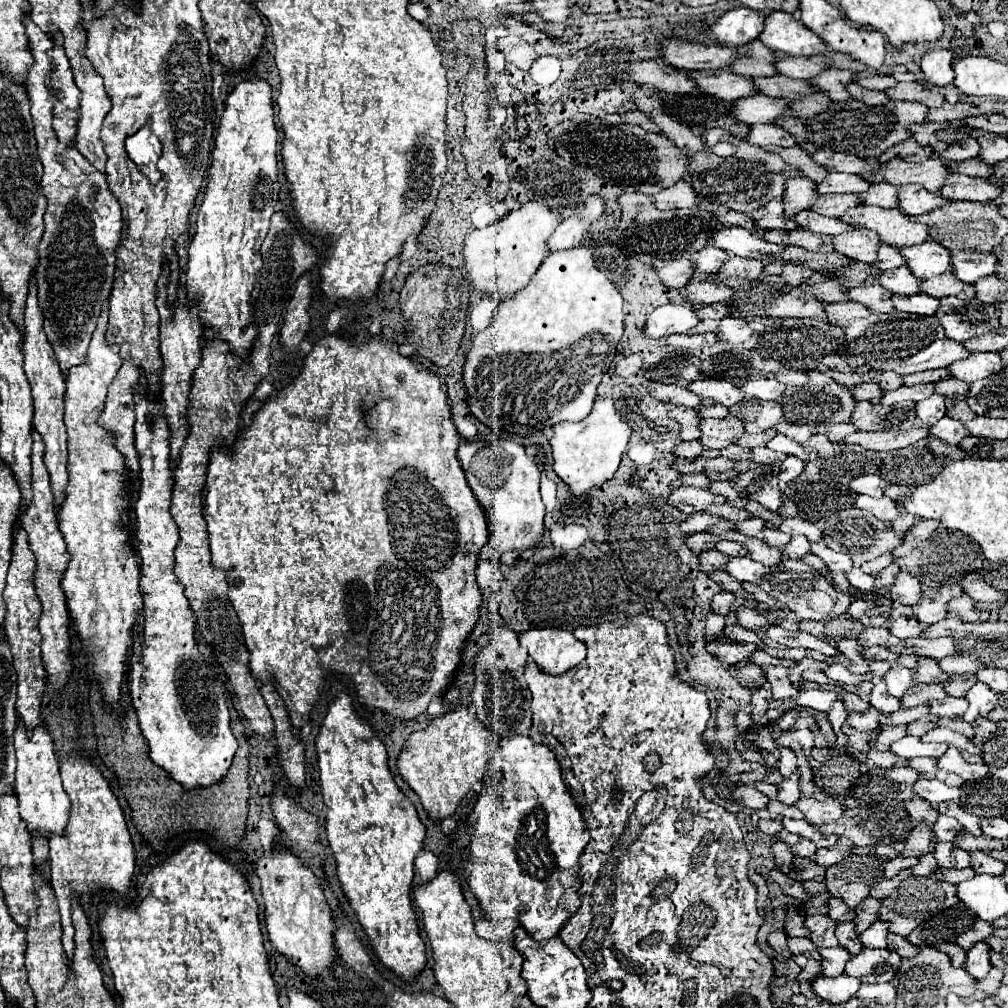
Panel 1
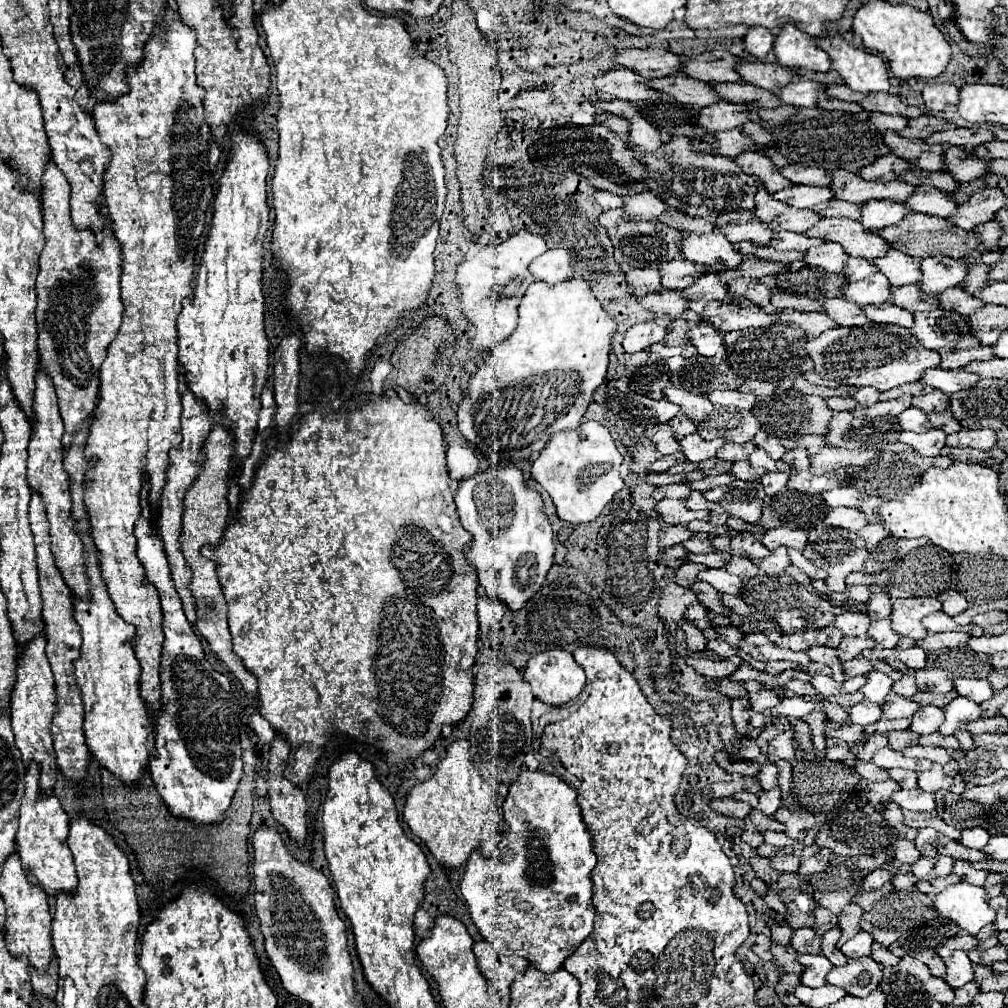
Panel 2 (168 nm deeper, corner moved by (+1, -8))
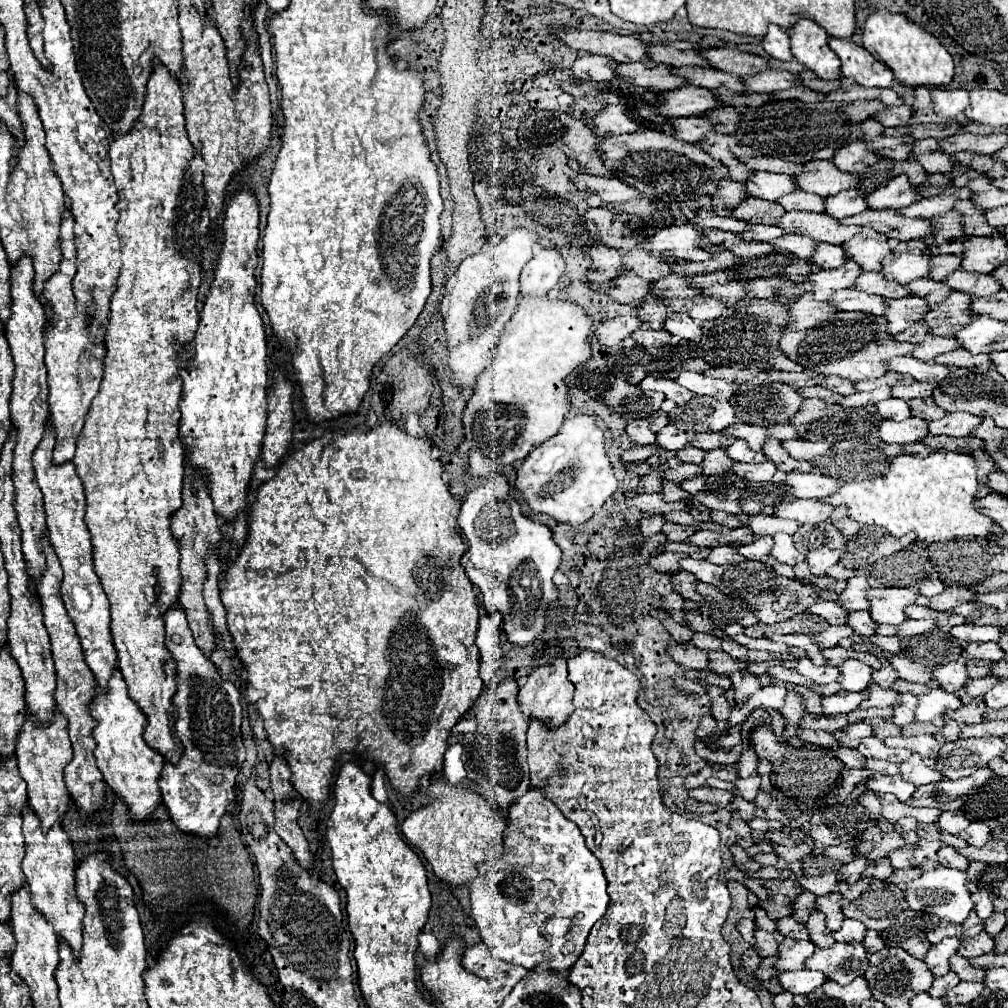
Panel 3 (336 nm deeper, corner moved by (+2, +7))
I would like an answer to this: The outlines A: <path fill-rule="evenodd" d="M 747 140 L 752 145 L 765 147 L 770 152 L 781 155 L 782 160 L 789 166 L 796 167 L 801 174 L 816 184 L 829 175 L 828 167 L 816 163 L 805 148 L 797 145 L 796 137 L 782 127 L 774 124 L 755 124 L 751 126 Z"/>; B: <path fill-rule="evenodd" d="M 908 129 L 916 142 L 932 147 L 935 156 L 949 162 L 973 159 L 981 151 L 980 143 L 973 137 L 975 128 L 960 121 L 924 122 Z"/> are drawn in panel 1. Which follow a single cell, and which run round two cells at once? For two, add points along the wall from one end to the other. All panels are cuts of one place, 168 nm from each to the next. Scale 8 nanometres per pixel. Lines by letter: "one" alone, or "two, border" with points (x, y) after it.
A: two, border (796, 145), (770, 145), (767, 148)
B: one

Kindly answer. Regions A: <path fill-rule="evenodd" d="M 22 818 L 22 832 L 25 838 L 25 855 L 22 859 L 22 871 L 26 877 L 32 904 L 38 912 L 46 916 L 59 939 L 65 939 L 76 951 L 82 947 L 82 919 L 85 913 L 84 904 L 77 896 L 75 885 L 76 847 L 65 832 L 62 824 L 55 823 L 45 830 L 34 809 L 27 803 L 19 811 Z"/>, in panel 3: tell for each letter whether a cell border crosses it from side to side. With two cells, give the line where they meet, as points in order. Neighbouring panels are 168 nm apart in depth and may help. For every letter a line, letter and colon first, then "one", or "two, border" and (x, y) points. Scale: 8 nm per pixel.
A: one

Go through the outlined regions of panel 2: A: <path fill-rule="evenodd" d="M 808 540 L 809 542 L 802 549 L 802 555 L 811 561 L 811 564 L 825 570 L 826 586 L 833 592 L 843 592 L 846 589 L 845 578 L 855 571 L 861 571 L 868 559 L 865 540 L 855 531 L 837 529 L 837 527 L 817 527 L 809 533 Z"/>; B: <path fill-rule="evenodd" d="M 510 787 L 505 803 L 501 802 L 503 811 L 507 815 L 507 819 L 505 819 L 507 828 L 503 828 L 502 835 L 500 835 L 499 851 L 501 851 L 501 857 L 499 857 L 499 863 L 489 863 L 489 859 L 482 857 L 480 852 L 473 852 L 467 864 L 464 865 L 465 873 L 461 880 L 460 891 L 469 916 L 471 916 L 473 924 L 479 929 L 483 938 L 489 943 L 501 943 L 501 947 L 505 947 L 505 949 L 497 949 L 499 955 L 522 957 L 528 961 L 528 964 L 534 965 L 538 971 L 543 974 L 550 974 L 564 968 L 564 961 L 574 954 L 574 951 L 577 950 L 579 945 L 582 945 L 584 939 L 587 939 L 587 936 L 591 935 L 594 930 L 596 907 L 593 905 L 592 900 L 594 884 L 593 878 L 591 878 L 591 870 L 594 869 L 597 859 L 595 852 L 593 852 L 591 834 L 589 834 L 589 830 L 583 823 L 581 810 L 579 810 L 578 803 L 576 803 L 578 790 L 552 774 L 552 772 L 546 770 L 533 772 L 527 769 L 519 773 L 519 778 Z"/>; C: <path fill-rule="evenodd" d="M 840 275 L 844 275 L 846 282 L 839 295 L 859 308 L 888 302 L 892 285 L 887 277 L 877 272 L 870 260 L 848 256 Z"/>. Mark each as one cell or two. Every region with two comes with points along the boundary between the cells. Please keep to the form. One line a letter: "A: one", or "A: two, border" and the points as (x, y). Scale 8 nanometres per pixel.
A: one
B: one
C: two, border (876, 272), (872, 272), (860, 279), (848, 280), (846, 282)

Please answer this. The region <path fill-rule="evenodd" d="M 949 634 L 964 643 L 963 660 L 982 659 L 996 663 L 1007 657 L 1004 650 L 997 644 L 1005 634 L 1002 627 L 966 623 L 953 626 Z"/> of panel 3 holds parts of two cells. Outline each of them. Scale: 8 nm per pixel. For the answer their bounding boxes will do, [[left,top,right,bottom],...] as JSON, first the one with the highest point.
[[949,623,1005,643],[963,642,1007,663]]

